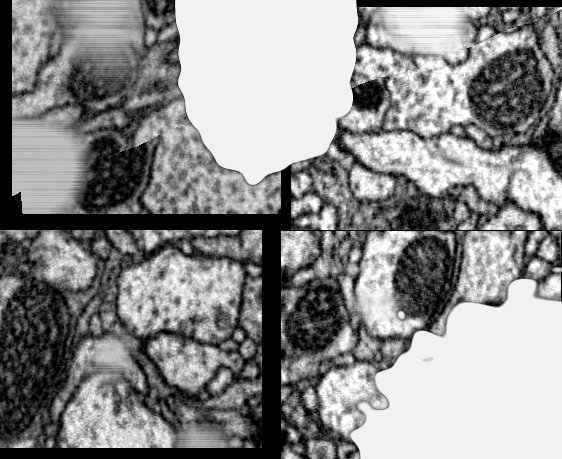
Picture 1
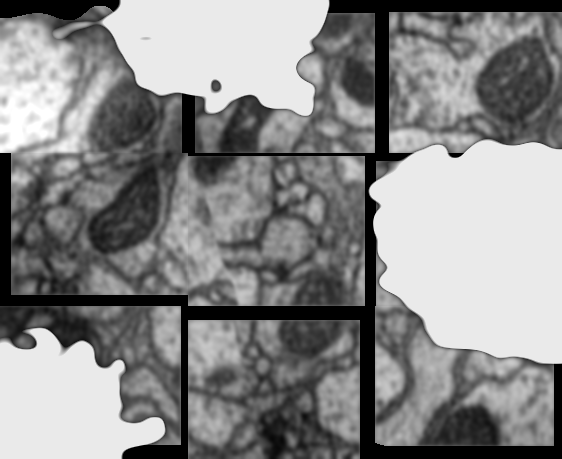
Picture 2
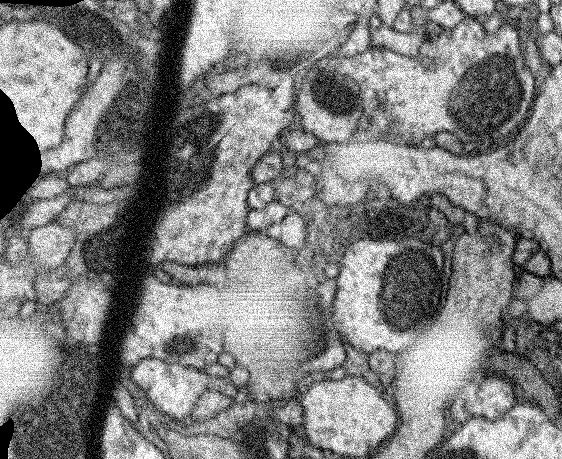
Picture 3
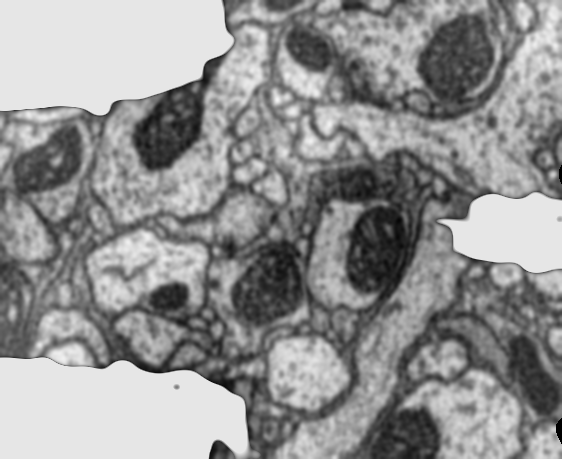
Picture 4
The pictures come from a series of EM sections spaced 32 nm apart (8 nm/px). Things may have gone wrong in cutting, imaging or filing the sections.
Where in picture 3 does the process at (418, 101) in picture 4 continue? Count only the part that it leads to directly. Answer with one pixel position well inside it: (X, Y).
(446, 140)

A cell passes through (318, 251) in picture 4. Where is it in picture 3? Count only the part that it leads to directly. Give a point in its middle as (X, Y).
(390, 289)

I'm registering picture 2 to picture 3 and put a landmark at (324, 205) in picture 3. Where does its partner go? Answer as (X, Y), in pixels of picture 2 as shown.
(344, 182)

